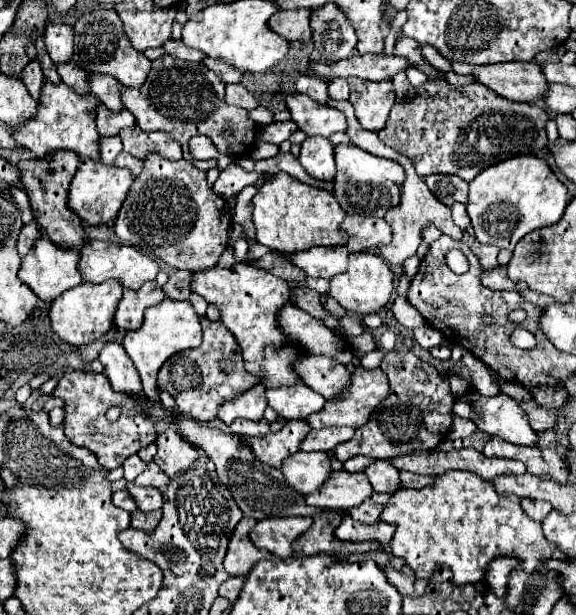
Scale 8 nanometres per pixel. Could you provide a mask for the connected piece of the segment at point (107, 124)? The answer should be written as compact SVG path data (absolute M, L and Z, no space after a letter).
M99 105L99 111L97 111L97 129L103 137L113 137L113 135L119 135L121 129L125 127L135 127L135 121L133 121L133 115L123 109L121 113L113 113L113 111L107 111L103 105Z

